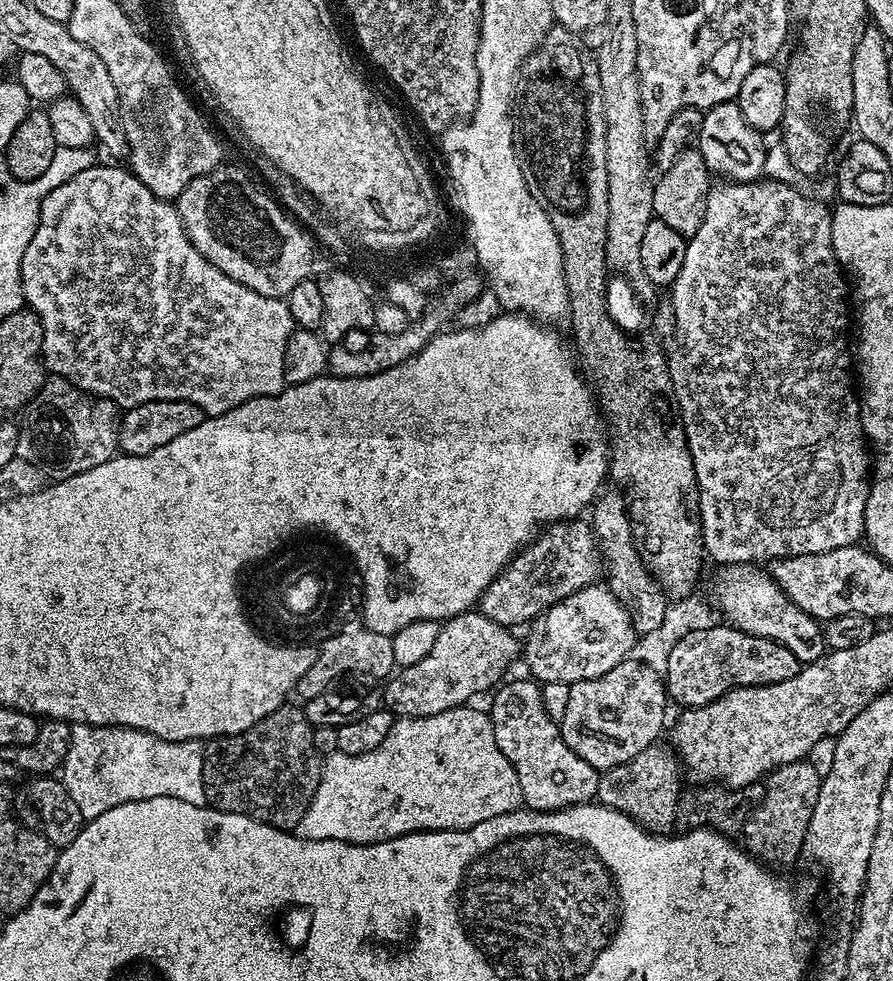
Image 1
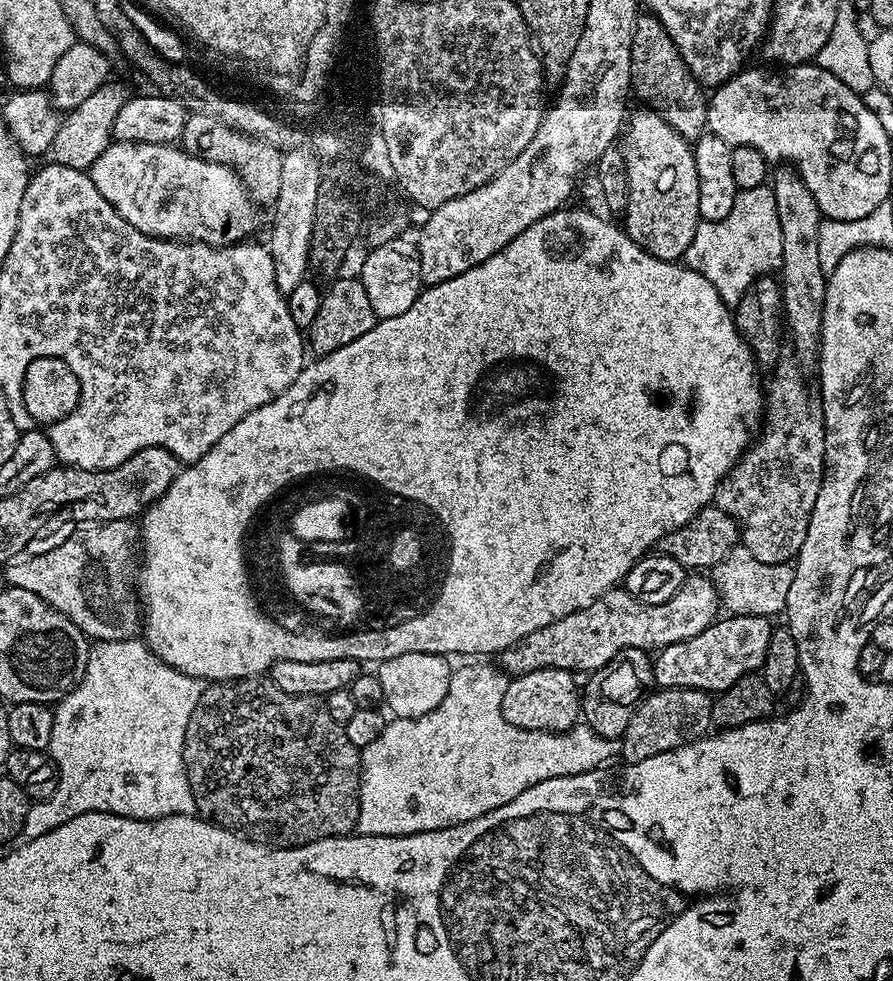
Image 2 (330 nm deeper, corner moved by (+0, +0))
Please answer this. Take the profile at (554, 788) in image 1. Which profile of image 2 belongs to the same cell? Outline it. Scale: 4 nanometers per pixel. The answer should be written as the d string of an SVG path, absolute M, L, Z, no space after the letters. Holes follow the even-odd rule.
M543 668L509 679L502 698L502 714L506 722L519 728L533 728L543 732L564 732L573 728L582 716L582 696L573 673L561 668Z

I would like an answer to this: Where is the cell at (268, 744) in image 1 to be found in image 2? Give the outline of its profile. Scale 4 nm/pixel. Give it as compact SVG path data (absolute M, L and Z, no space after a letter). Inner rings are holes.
M271 678L212 682L205 687L184 735L184 769L201 820L238 832L256 844L297 848L322 838L356 832L360 809L360 754L346 738L344 725L330 718L318 696L286 694Z

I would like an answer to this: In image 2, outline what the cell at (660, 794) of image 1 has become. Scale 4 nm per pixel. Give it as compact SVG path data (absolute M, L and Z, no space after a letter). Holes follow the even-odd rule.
M657 687L655 689L656 692L649 691L647 695L645 695L644 699L640 701L639 704L636 705L636 709L634 710L634 714L630 718L630 726L626 726L626 730L624 731L624 735L618 744L618 752L622 757L625 756L625 761L628 764L637 764L638 762L642 762L646 758L654 758L658 754L662 754L663 752L669 752L670 750L674 750L675 748L683 748L684 745L692 743L694 740L699 740L701 736L709 735L710 729L713 727L712 722L712 705L714 703L713 697L702 690L694 690L693 688L662 688Z

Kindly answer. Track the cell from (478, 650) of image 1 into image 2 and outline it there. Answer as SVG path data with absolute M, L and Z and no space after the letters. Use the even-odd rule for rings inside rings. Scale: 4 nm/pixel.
M704 574L689 575L674 598L666 598L666 602L657 604L638 602L623 587L617 586L590 602L590 606L574 614L566 614L560 620L550 622L550 626L534 630L534 634L522 638L518 644L505 648L499 653L498 664L513 677L543 668L591 674L627 648L659 650L674 642L694 638L694 634L702 634L702 630L709 628L717 619L716 611L721 611L721 608L721 596L716 586Z

